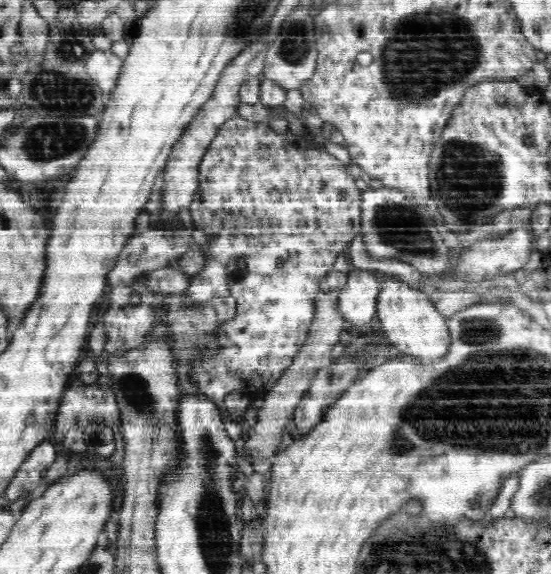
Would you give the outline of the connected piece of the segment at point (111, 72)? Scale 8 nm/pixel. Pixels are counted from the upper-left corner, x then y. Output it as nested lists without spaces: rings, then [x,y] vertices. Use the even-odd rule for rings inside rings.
[[[94,49],[86,60],[86,71],[103,94],[111,94],[123,68],[123,58],[112,50]]]

